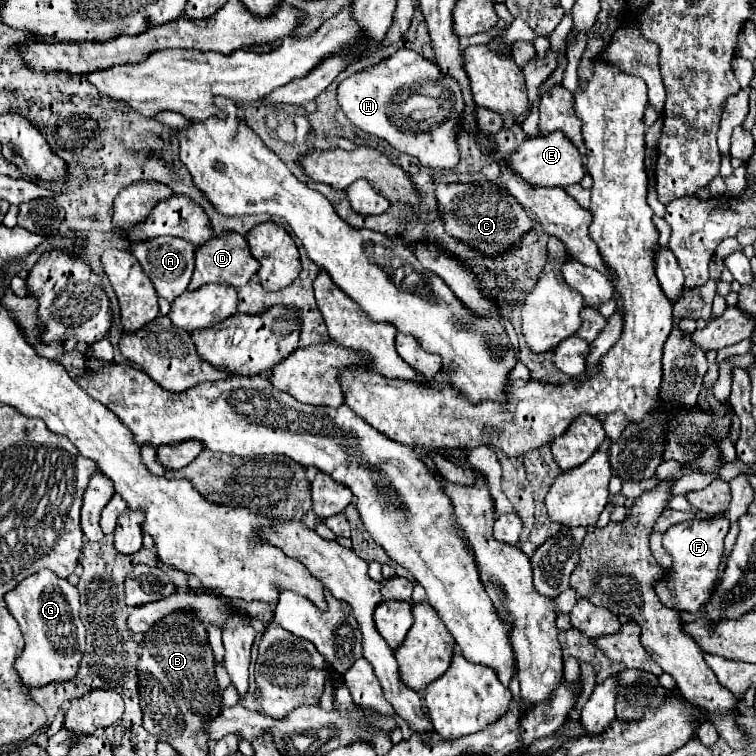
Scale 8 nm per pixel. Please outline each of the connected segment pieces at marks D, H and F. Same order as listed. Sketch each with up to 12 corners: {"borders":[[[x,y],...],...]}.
{"borders":[[[238,233],[196,249],[190,291],[242,287],[260,269]],[[416,51],[338,85],[344,115],[434,169],[464,101]],[[692,519],[664,533],[674,565],[658,597],[698,613],[718,581],[730,521]]]}

